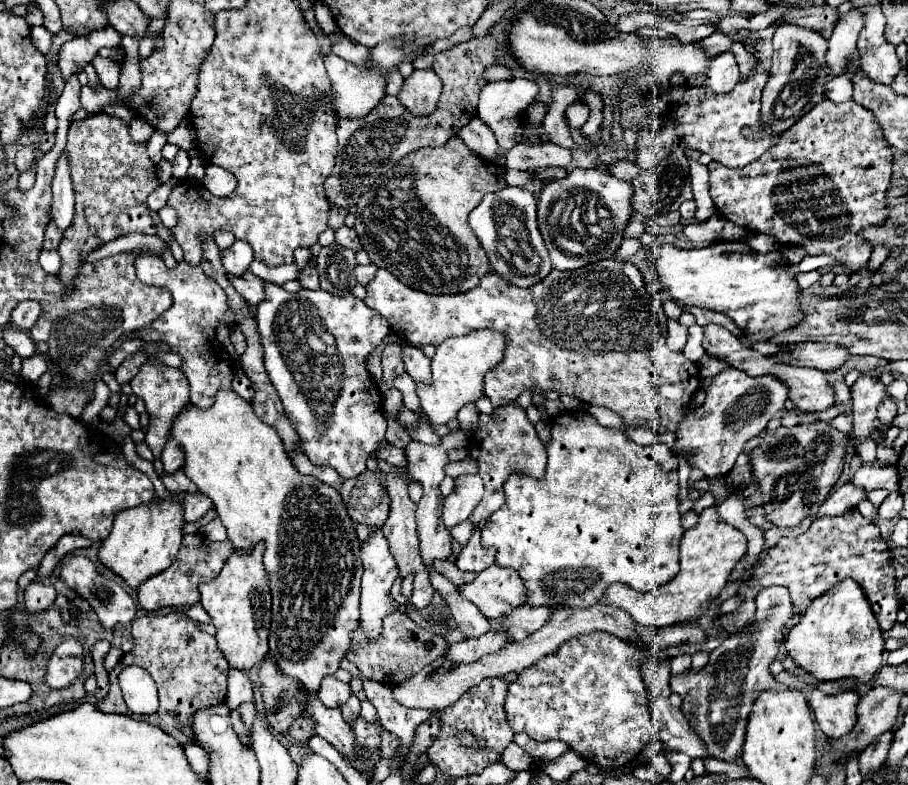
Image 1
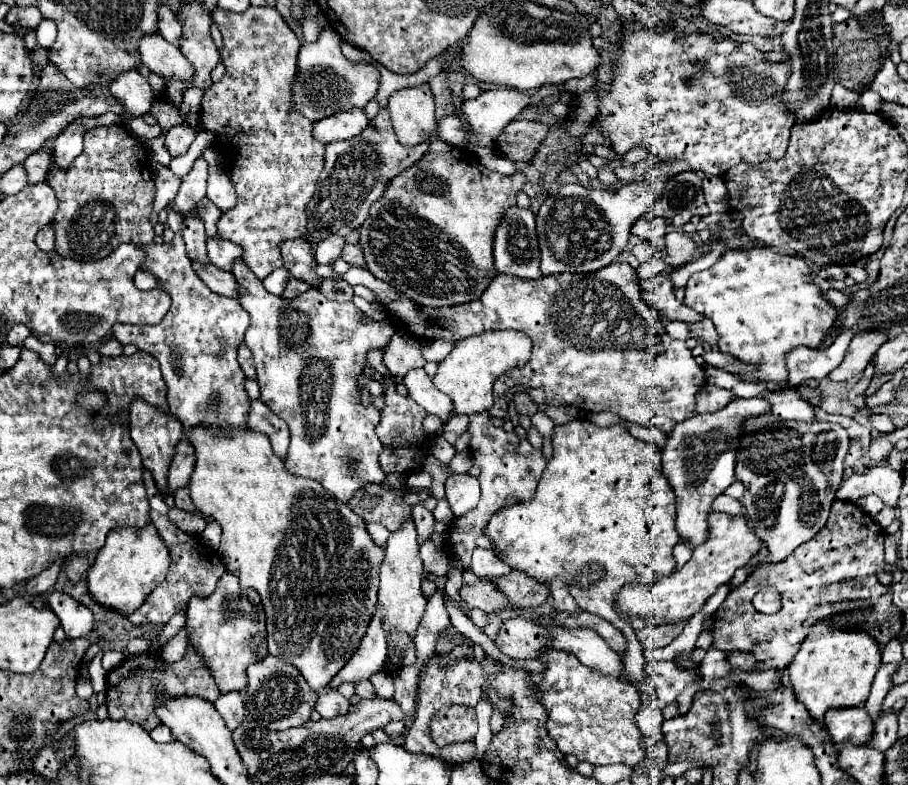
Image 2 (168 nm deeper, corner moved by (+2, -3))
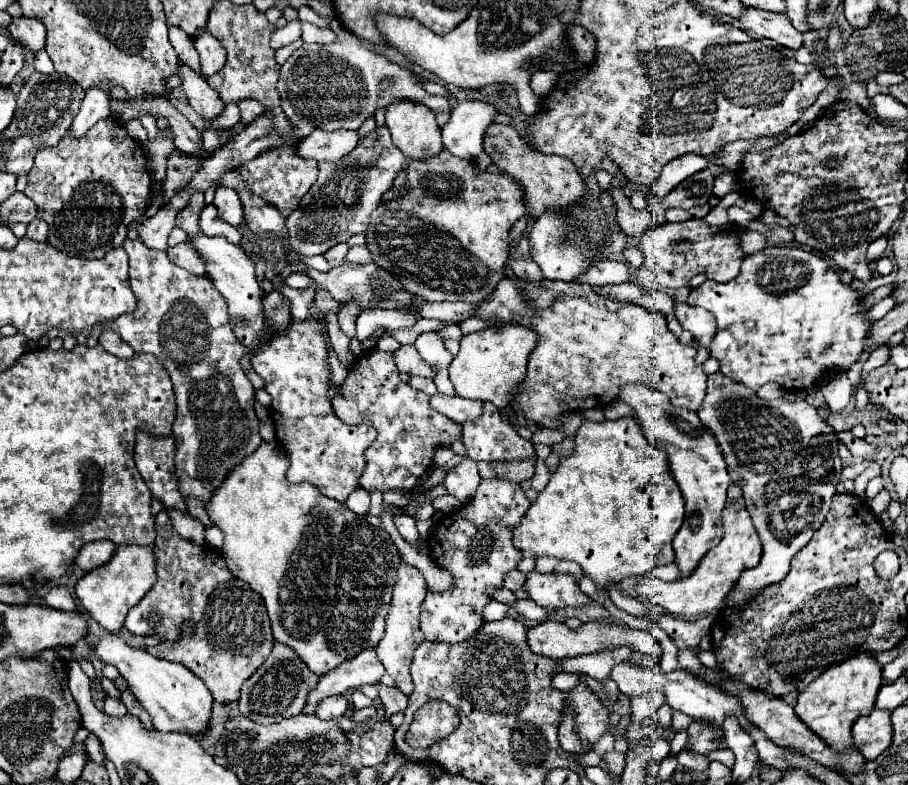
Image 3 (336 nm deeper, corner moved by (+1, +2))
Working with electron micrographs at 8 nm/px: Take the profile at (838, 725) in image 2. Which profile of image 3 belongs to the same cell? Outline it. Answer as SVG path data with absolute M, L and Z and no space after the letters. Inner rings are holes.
M874 708L870 716L860 716L852 726L854 746L864 758L874 760L892 742L892 722L888 710Z

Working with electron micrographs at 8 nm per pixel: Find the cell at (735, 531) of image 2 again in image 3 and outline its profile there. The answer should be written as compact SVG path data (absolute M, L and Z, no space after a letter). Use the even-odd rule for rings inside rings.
M730 502L726 504L722 512L722 526L724 526L724 538L716 548L712 548L702 560L700 566L688 578L680 578L674 582L664 582L656 576L644 576L640 584L636 586L636 592L662 606L666 612L680 616L680 618L694 618L694 616L708 616L708 614L718 614L724 608L724 598L728 590L736 584L736 578L740 578L740 572L746 568L752 568L760 562L762 554L762 544L756 534L756 528L752 526L748 510L738 504Z

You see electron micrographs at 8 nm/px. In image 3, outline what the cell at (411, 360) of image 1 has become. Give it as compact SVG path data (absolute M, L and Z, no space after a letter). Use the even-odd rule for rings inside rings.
M434 394L430 396L430 406L444 414L446 418L454 422L466 422L472 418L478 418L482 412L482 402L480 400L468 400L460 396L446 396L446 394Z

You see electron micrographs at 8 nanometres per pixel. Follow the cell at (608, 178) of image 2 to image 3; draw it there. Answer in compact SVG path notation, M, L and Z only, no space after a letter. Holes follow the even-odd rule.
M610 188L610 194L616 202L616 222L628 236L640 236L654 222L650 210L636 210L630 206L629 198L622 188Z

